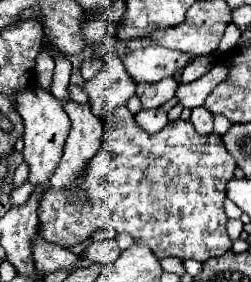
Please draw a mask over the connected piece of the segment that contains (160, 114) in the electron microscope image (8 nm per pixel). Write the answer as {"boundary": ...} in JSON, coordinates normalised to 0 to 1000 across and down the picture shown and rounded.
{"boundary":[[[641,383],[618,390],[562,390],[554,404],[538,404],[538,433],[594,475],[633,468],[657,440],[665,440],[665,404]]]}

